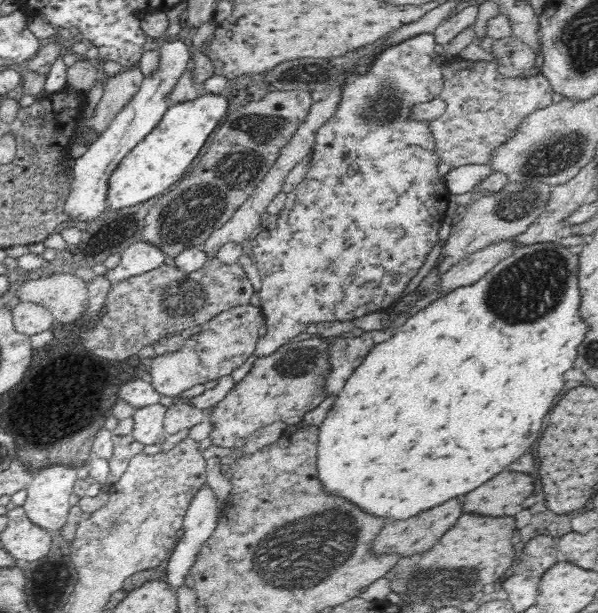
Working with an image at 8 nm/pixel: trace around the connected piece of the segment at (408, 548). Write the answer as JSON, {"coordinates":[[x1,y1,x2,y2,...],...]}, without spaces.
{"coordinates":[[461,497,449,499,443,505,437,505,437,507,429,509,429,511,423,511,423,513,411,517,411,519,405,519,405,521,389,521,381,529,379,537,375,539,374,553,380,556,387,555,387,553,395,553,400,557,415,555,415,553,427,553,439,541,439,537,447,529,451,529,455,525,455,521,461,517,463,507,461,507,459,501,461,501]]}

